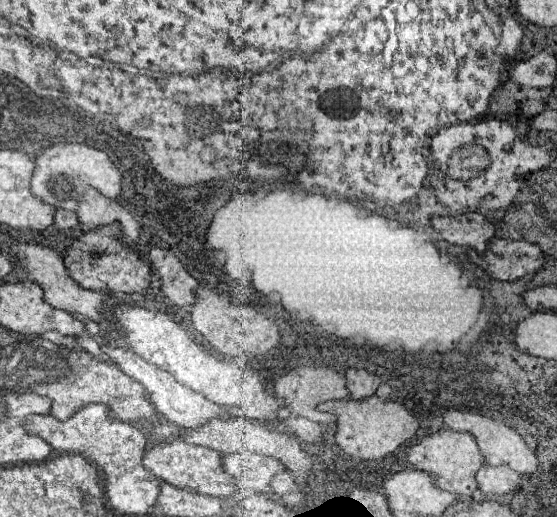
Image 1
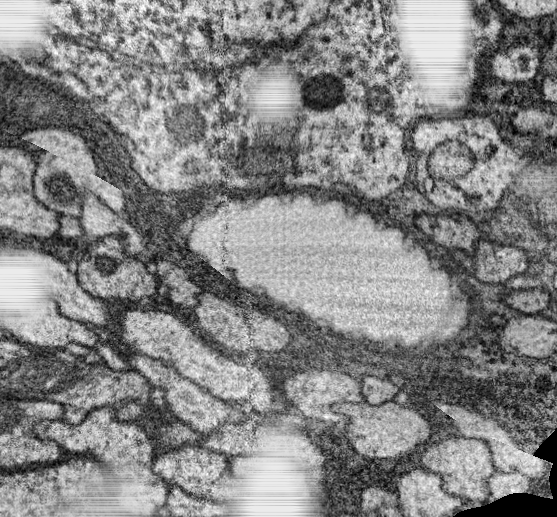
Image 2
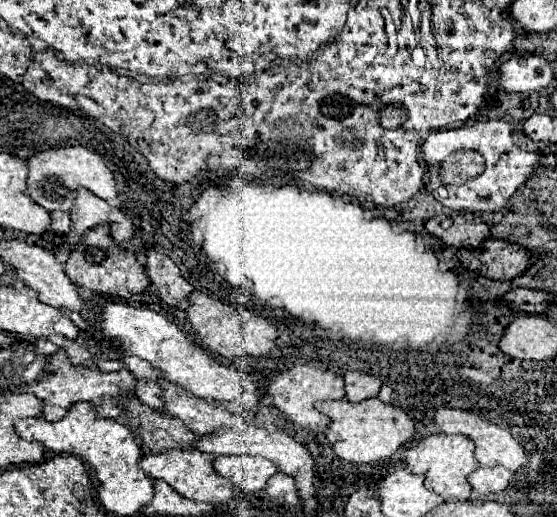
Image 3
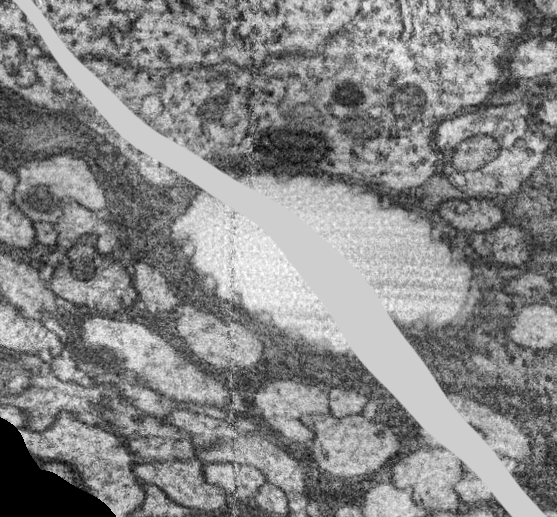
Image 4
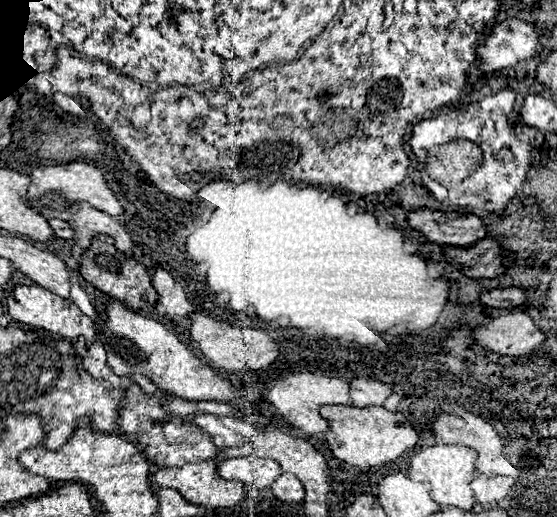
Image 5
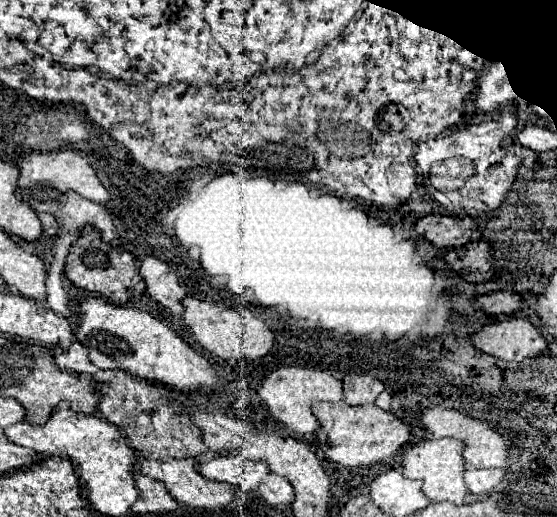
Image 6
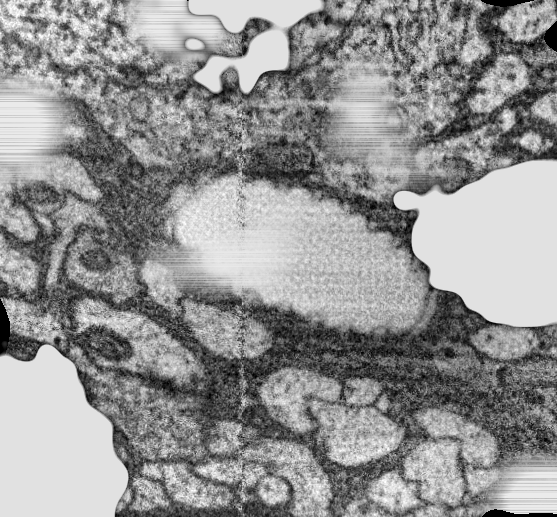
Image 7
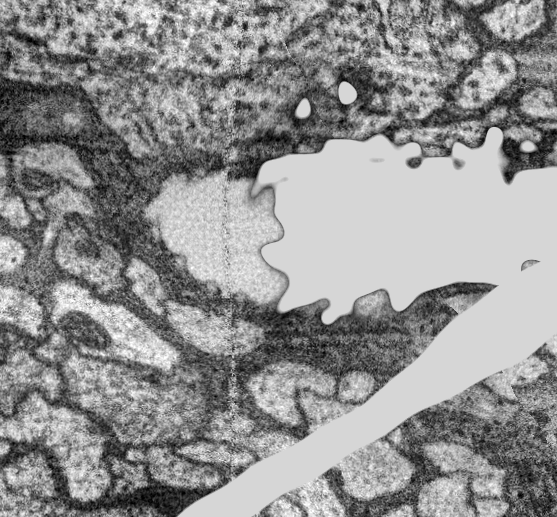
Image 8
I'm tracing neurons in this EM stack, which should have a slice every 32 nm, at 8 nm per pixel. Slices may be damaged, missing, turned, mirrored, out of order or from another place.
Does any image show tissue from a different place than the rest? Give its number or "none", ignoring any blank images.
none

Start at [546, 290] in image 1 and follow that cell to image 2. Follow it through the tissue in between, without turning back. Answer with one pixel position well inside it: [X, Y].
[530, 302]

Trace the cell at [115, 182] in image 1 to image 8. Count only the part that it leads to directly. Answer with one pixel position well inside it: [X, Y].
[39, 167]

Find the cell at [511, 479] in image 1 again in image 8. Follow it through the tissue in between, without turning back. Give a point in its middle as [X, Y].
[490, 512]

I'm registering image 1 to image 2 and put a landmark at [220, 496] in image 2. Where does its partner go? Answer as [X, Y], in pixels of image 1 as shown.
[209, 493]

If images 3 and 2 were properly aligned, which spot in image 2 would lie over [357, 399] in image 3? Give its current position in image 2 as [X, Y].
[374, 403]

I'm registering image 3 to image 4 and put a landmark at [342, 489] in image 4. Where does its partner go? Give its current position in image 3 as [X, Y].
[355, 476]

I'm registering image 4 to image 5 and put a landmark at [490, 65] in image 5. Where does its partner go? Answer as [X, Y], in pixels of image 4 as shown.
[511, 78]

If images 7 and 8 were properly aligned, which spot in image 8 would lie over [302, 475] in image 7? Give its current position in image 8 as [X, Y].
[318, 503]

